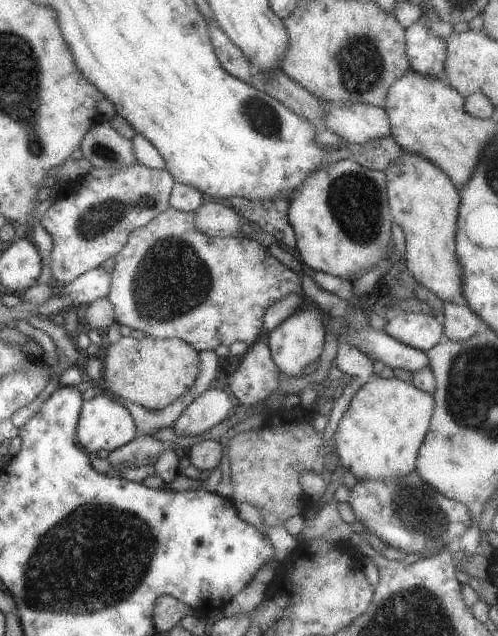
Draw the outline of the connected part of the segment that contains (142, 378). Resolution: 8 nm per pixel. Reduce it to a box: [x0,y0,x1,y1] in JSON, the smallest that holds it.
[98,336,198,410]

